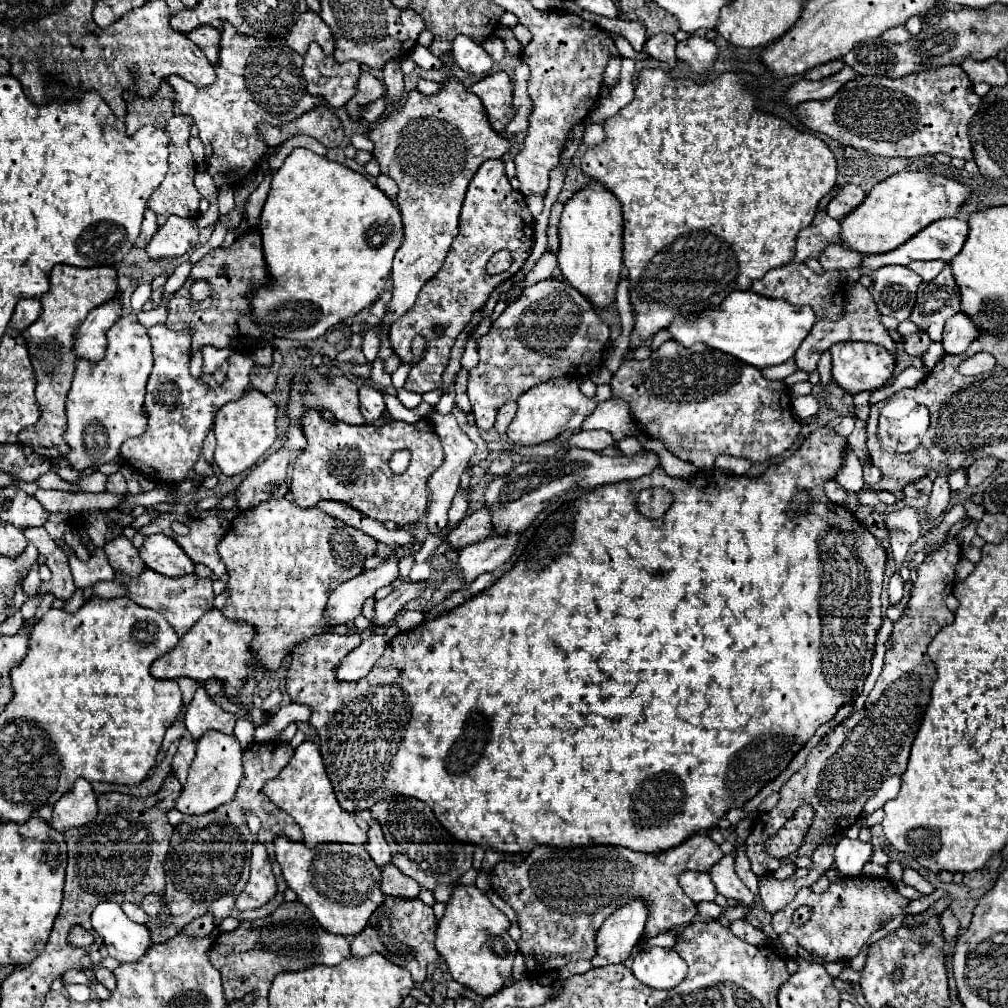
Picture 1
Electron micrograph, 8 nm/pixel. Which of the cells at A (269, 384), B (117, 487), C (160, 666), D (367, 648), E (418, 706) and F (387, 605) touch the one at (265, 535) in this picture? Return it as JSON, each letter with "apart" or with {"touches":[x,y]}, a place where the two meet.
{"A":"apart","B":"apart","C":{"touches":[250,624]},"D":"apart","E":{"touches":[306,639]},"F":"apart"}

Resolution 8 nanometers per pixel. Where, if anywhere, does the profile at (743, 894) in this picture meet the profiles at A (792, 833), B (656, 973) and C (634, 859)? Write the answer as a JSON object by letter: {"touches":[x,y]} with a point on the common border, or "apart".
{"A":"apart","B":"apart","C":{"touches":[715,862]}}

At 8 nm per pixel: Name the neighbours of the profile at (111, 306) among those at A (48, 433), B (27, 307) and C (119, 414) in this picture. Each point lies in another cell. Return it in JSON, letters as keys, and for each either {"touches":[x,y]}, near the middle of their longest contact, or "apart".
{"A":{"touches":[83,320]},"B":"apart","C":{"touches":[105,346]}}

